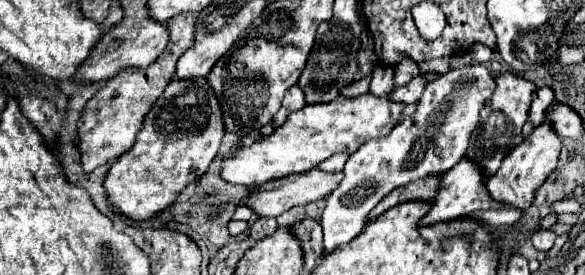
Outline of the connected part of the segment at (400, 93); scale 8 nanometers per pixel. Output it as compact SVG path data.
M423 78L411 80L407 86L403 86L403 88L395 88L395 90L391 92L391 98L395 98L395 102L403 102L403 104L419 102L425 84L427 84L427 82L425 82Z

